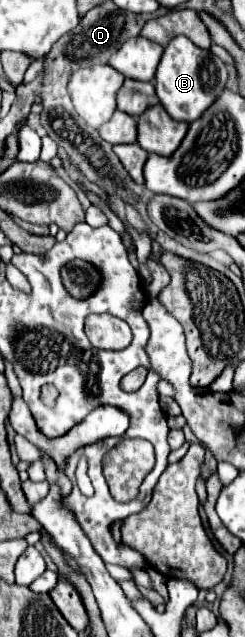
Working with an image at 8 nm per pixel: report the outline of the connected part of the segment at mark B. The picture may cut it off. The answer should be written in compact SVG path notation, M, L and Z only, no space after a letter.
M177 35L165 47L165 53L161 57L161 63L155 75L155 89L161 105L175 121L191 123L191 121L197 121L217 101L223 89L227 89L227 81L229 81L227 67L217 55L213 55L211 51L199 49L187 37Z

